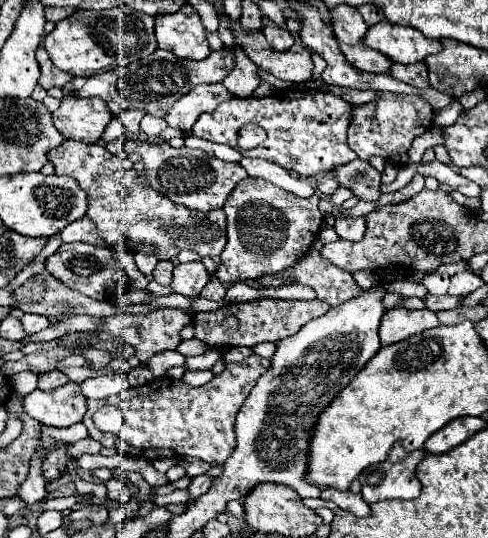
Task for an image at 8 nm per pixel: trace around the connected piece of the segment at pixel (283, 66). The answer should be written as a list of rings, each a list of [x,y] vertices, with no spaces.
[[[232,21],[232,29],[236,33],[236,45],[242,45],[248,57],[260,69],[272,73],[278,79],[290,81],[290,83],[304,83],[310,79],[314,65],[312,65],[310,51],[302,43],[294,43],[292,49],[280,53],[280,51],[274,51],[262,39],[262,31],[246,33],[242,31],[238,21]]]

